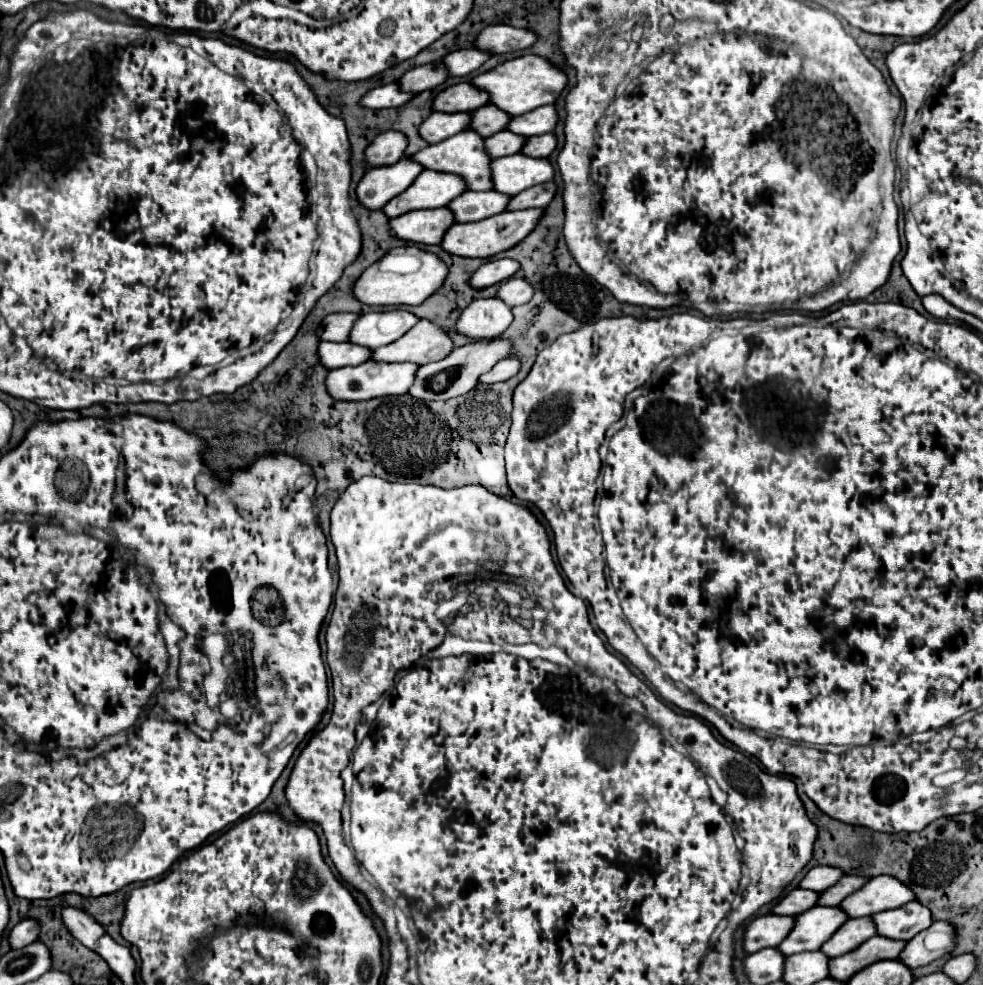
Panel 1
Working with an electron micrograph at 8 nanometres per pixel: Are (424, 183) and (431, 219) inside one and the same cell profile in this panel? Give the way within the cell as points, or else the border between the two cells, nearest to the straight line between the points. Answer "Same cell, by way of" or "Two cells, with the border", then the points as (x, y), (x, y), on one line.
Two cells, with the border (390, 219), (398, 218), (403, 214), (407, 214), (407, 212), (412, 212), (415, 210), (425, 211), (428, 209), (447, 207)

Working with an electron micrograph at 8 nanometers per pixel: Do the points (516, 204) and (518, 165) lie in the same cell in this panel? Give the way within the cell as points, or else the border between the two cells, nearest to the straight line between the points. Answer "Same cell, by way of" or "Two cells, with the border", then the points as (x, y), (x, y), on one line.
Two cells, with the border (510, 197), (520, 194), (521, 192), (523, 192), (523, 190), (532, 188), (533, 186), (537, 186), (537, 184), (544, 184), (553, 181)

